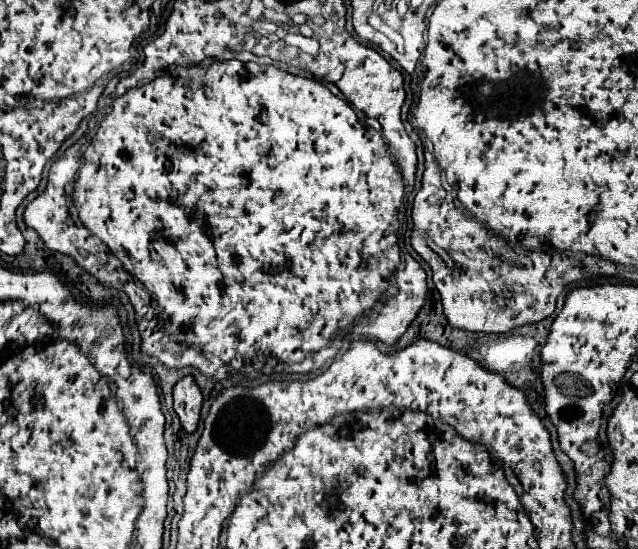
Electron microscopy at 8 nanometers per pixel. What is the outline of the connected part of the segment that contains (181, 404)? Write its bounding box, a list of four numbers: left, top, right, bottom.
[173,377,201,433]

